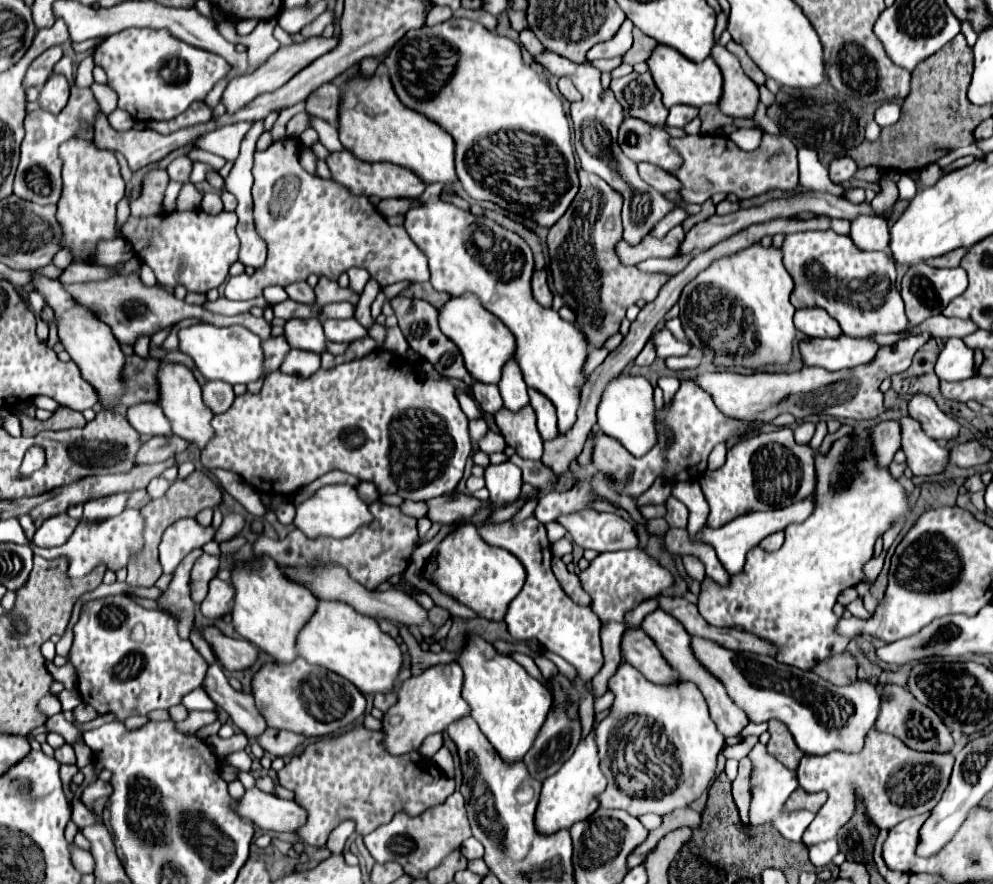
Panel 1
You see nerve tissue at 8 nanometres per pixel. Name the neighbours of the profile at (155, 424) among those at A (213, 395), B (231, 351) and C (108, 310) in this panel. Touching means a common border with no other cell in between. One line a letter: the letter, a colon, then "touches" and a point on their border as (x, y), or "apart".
A: apart
B: apart
C: apart

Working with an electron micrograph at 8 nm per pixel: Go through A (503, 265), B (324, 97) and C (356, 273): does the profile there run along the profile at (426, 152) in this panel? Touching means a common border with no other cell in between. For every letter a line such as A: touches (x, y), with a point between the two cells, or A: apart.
A: touches (438, 182)
B: touches (339, 109)
C: apart

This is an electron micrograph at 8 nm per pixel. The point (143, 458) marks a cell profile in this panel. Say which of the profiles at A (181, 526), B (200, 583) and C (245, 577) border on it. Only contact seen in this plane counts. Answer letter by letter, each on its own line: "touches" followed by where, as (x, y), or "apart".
A: apart
B: apart
C: apart

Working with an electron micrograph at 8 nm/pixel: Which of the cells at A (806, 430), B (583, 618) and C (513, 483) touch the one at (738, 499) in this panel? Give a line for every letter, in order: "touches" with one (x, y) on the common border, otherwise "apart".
A: touches (796, 440)
B: apart
C: apart

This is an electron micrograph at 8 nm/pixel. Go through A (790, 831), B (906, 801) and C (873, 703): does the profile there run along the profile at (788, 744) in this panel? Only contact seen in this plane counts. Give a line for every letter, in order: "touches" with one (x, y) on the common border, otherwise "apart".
A: touches (778, 760)
B: touches (799, 762)
C: touches (789, 732)

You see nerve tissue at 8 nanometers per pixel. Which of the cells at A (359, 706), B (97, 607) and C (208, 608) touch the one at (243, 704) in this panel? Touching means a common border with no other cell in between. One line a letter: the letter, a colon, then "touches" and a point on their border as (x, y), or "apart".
A: touches (260, 709)
B: touches (204, 675)
C: apart

